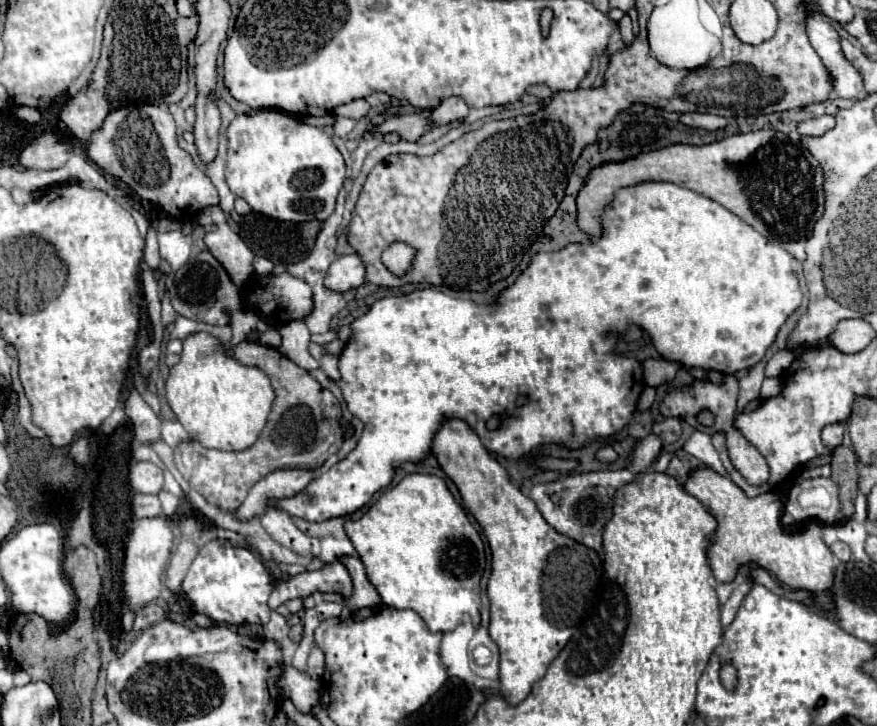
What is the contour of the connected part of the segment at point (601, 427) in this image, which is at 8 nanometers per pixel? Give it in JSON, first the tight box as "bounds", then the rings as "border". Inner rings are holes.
{"bounds":[275,181,801,521],"border":[[[645,181],[645,183],[637,183],[637,185],[629,185],[629,187],[621,187],[611,203],[603,209],[601,215],[601,227],[603,227],[603,235],[587,241],[587,243],[573,243],[567,245],[565,249],[553,251],[553,253],[535,253],[531,257],[529,267],[515,279],[515,283],[507,289],[503,289],[497,299],[493,303],[485,303],[485,305],[477,305],[471,299],[464,299],[461,295],[461,290],[451,289],[445,286],[429,285],[425,289],[415,289],[407,295],[401,297],[383,297],[379,301],[375,301],[369,311],[365,315],[361,315],[359,319],[355,319],[351,323],[351,337],[347,341],[347,345],[343,347],[341,355],[339,355],[339,371],[341,371],[341,379],[337,381],[343,399],[347,403],[347,409],[365,423],[363,435],[357,443],[357,447],[339,463],[335,463],[329,471],[321,473],[319,479],[311,481],[307,491],[291,497],[291,499],[281,499],[275,501],[283,511],[287,511],[293,517],[301,517],[305,521],[327,521],[333,517],[345,517],[351,515],[359,509],[363,509],[371,497],[387,487],[395,475],[395,463],[407,463],[407,461],[421,461],[431,453],[431,443],[435,433],[439,431],[439,427],[445,423],[445,419],[463,419],[481,439],[481,443],[485,445],[487,451],[503,455],[505,459],[521,459],[525,455],[529,455],[535,447],[545,447],[551,443],[557,445],[565,445],[567,449],[579,449],[585,447],[587,443],[591,443],[597,437],[611,437],[617,431],[621,431],[633,417],[635,409],[637,409],[637,401],[639,395],[645,387],[643,375],[641,375],[641,363],[623,355],[615,355],[609,357],[609,349],[615,349],[617,342],[622,338],[622,335],[627,331],[631,325],[641,328],[647,333],[655,349],[669,361],[681,363],[685,369],[713,369],[719,371],[723,375],[733,375],[737,371],[749,369],[755,363],[759,363],[765,355],[765,351],[769,349],[769,345],[775,341],[775,335],[779,331],[779,327],[785,323],[785,319],[801,305],[801,289],[799,289],[799,279],[793,271],[793,257],[773,245],[769,239],[765,239],[763,235],[759,235],[753,227],[749,227],[747,223],[743,223],[737,215],[733,215],[731,211],[727,211],[723,205],[673,183],[665,183],[665,181]],[[519,395],[527,397],[525,405],[515,405],[515,399]],[[491,415],[501,415],[501,423],[495,431],[489,431],[485,425],[491,419]]]}

